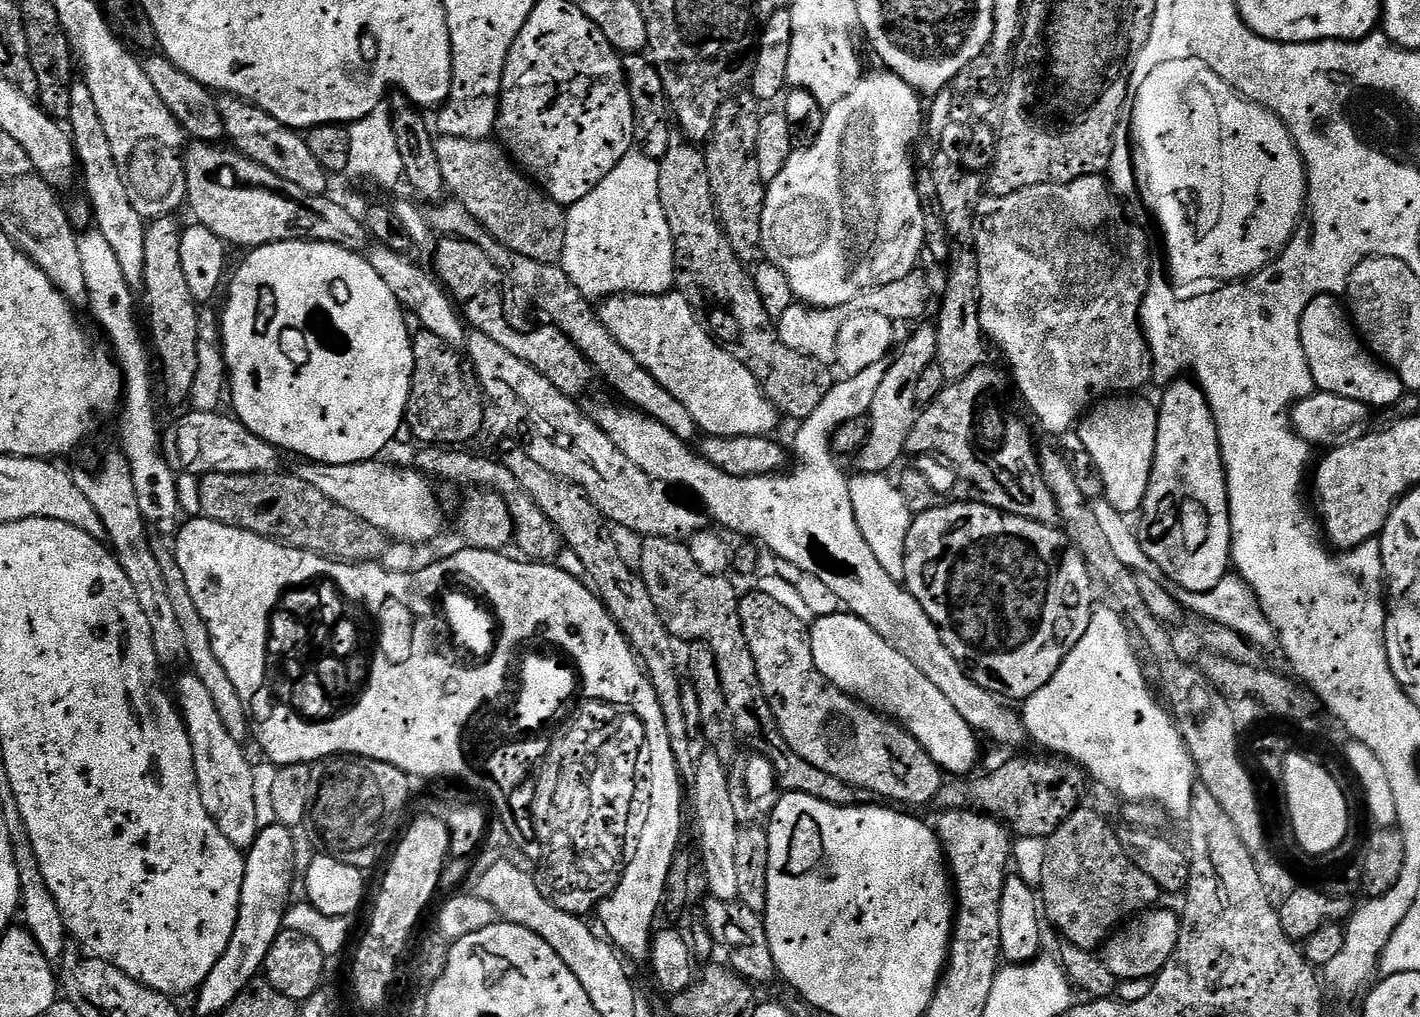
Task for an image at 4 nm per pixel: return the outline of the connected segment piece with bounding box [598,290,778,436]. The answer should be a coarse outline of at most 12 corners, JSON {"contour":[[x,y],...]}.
{"contour":[[610,296],[598,315],[709,436],[778,413],[686,298]]}

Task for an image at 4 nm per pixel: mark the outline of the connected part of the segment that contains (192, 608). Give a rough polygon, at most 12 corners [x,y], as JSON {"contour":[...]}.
{"contour":[[153,543],[187,663],[205,683],[222,724],[241,744],[245,699],[214,654],[175,553]]}

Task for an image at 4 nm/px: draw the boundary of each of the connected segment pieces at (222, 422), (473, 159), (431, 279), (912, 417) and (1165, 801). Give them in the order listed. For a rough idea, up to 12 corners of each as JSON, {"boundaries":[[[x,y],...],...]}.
{"boundaries":[[[223,411],[162,432],[176,474],[275,472],[281,449]],[[441,135],[444,187],[502,246],[555,264],[554,202],[491,139]],[[403,251],[366,258],[419,327],[463,349],[466,326],[431,271]],[[928,322],[891,357],[854,456],[887,473],[905,455],[918,415],[918,378],[934,363]],[[1115,607],[1022,704],[1024,731],[1187,817],[1196,768]]]}

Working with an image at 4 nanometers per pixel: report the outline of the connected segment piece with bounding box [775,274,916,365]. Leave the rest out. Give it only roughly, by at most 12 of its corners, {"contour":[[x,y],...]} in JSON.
{"contour":[[916,276],[837,308],[793,302],[775,321],[780,341],[831,365],[854,312],[916,312]]}

